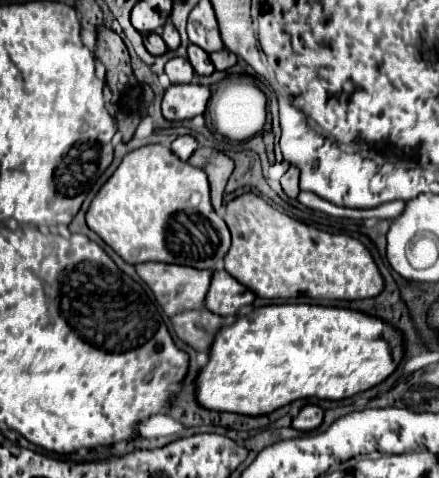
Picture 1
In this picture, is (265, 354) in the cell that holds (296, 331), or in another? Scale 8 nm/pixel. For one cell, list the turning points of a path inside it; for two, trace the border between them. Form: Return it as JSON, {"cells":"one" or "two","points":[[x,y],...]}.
{"cells":"one","points":[[277,337]]}

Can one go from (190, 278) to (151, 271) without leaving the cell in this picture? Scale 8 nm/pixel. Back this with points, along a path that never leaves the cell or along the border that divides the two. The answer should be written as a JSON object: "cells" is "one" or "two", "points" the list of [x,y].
{"cells":"one","points":[[171,280]]}

